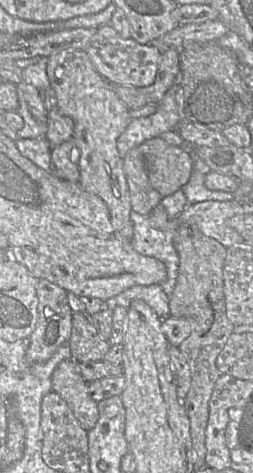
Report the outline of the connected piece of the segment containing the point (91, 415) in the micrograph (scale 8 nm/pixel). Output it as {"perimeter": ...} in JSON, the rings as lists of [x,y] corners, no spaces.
{"perimeter":[[[72,358],[63,360],[52,374],[52,390],[66,401],[80,426],[89,431],[96,425],[99,413],[98,404],[89,395],[87,384],[79,363]]]}

